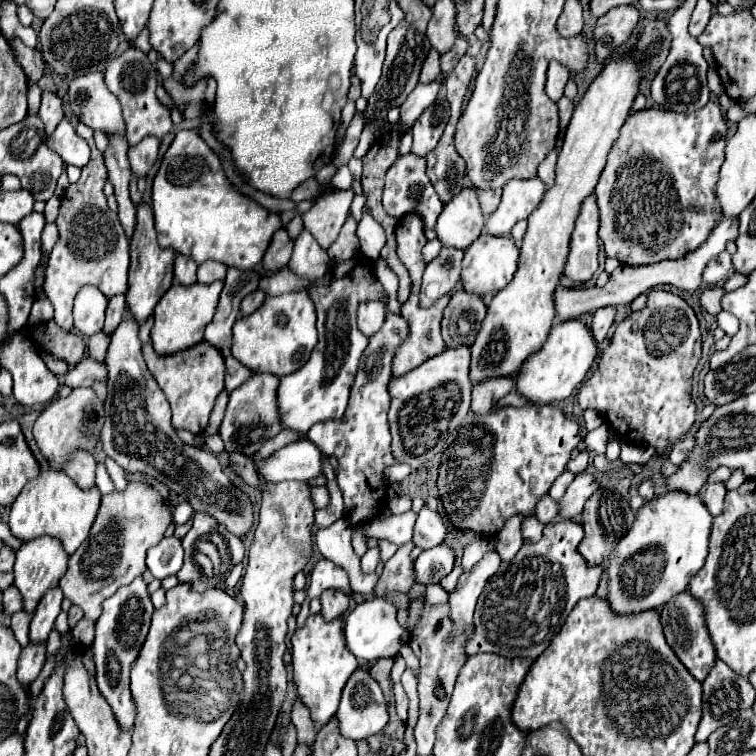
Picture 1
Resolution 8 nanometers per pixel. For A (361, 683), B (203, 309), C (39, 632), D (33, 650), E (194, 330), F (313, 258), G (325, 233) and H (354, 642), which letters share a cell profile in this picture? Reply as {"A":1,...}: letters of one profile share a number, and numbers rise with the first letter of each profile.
{"A":1,"B":2,"C":3,"D":4,"E":2,"F":5,"G":6,"H":7}

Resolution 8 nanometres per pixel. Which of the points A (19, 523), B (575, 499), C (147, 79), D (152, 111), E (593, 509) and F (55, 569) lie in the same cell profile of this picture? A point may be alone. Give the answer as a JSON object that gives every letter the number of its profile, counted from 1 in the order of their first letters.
{"A":1,"B":2,"C":3,"D":3,"E":4,"F":5}

